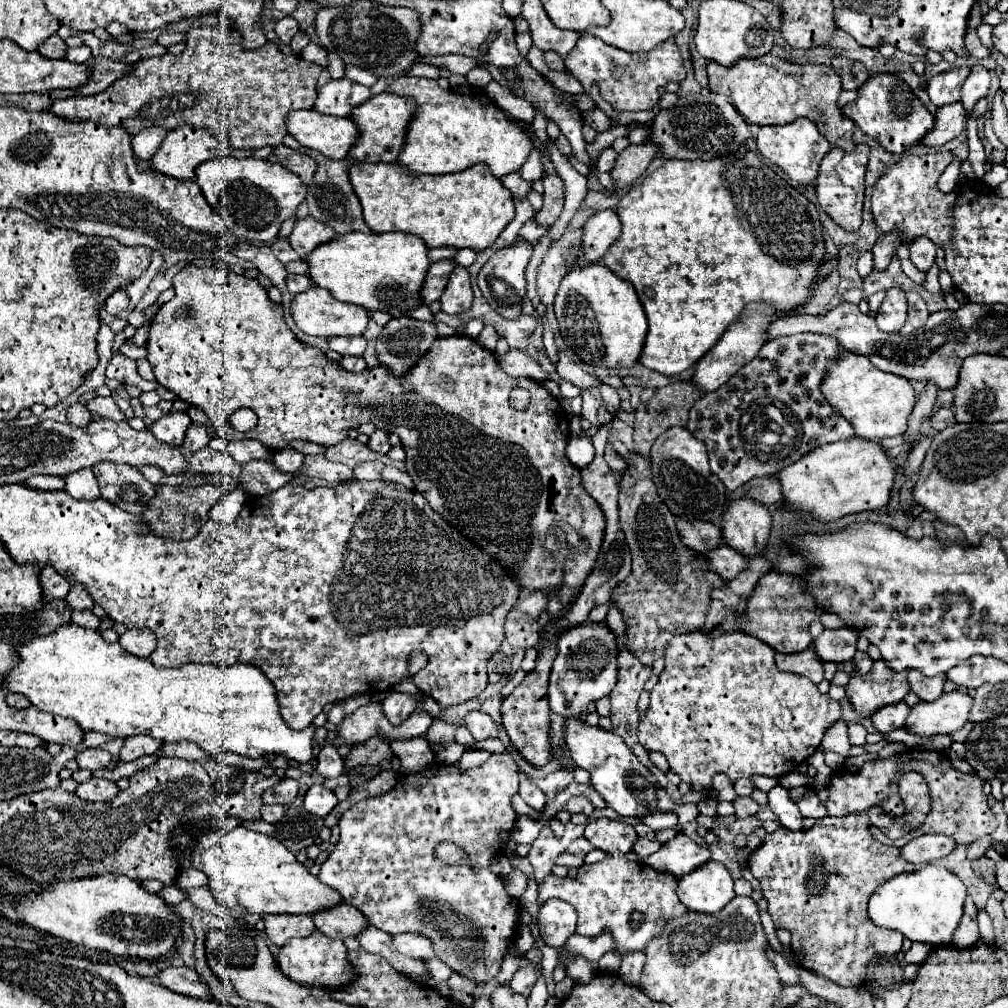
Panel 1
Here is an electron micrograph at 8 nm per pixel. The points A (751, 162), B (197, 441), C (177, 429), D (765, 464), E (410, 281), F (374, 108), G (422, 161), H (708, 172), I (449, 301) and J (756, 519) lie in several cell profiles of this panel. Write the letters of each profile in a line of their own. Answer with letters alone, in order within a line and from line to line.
A H
B
C
D
E
F
G
I
J

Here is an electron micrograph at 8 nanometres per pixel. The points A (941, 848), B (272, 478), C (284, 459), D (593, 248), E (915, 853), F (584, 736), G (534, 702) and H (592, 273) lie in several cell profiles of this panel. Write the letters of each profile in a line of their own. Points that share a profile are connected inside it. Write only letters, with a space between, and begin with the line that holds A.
A E
B
C
D
F
G
H

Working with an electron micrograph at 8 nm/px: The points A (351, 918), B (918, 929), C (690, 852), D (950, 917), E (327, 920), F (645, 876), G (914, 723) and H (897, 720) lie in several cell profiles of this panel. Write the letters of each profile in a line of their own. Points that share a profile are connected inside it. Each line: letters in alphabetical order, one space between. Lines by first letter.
A E
B D
C
F
G
H

